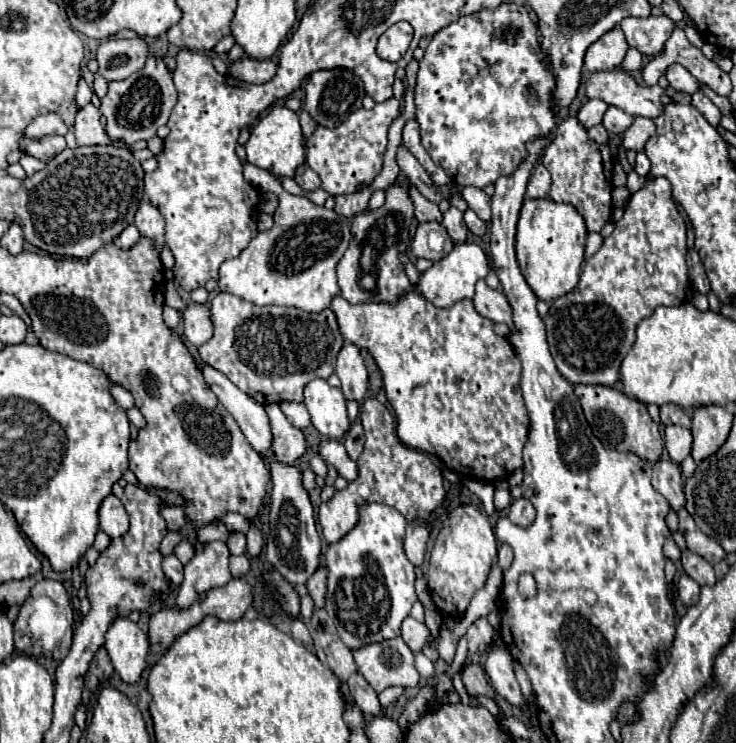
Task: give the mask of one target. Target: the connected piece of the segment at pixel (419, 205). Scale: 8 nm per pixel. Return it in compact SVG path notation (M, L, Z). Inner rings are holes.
M417 188L409 190L409 196L413 198L413 204L415 204L415 218L419 222L429 222L429 220L435 220L435 222L441 222L441 212L437 208L437 204L433 204L431 200L423 198Z

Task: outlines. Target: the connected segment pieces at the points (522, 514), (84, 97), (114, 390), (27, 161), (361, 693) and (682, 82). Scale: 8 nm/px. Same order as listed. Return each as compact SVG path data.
M525 498L513 500L509 506L509 520L517 526L531 526L535 520L535 510L533 504Z
M81 86L81 88L77 90L77 96L75 96L75 106L77 106L77 110L85 108L85 106L91 102L91 96L93 96L91 88L87 88L87 86Z
M111 384L111 394L113 394L113 398L117 400L117 404L119 404L123 410L129 410L129 408L135 406L133 396L131 396L125 388L121 388L121 386L117 386L117 384Z
M23 156L23 158L19 160L19 164L25 168L27 176L33 176L37 170L43 170L43 168L45 168L43 162L37 162L37 158L29 158L29 156Z
M351 674L347 680L349 692L355 700L355 704L365 712L365 714L379 714L381 704L379 704L379 694L369 686L369 682L361 674Z
M671 64L669 70L665 72L669 84L677 90L677 92L697 92L699 90L699 82L681 66L681 64Z

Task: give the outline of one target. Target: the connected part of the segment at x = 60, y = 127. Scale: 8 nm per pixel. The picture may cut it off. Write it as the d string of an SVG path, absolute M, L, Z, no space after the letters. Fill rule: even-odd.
M51 112L51 114L43 114L43 116L37 116L25 130L25 134L29 138L41 138L41 136L51 136L51 134L63 134L67 132L69 128L65 126L65 122L61 120L59 114Z

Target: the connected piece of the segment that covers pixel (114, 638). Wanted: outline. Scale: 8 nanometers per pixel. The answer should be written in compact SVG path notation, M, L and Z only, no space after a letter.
M117 618L105 634L105 648L113 662L113 668L127 684L137 684L147 668L149 638L131 620Z

